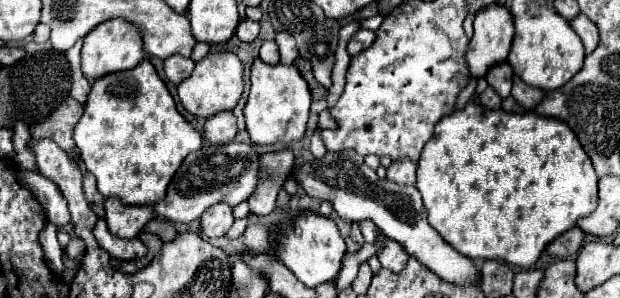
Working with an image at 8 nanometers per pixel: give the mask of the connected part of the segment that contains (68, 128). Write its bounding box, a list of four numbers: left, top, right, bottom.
[30,97,82,151]

